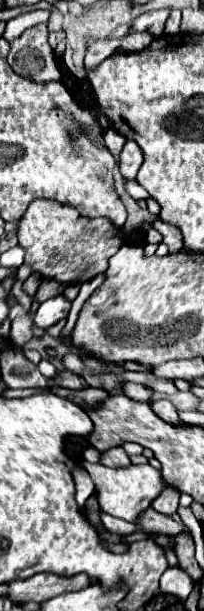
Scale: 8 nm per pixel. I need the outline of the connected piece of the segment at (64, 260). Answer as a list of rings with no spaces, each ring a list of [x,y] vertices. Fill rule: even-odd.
[[[37,199],[29,205],[19,221],[19,245],[25,249],[25,265],[45,279],[55,279],[63,285],[85,283],[95,275],[105,273],[109,259],[123,245],[121,231],[107,219],[81,219],[73,207],[53,199]]]

